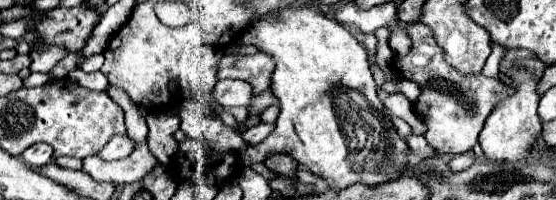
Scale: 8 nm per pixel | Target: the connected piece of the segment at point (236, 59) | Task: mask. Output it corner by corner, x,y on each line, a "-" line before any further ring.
230,55
218,63
218,79
240,79
252,85
254,95
264,93
270,87
270,71
274,61
268,55

